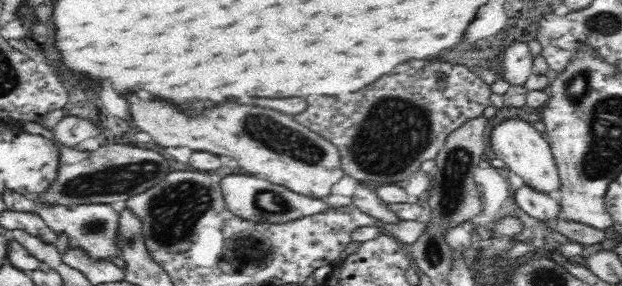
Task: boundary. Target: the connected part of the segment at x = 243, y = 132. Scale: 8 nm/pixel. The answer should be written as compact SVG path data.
M133 95L129 101L131 101L131 111L133 111L135 123L143 131L149 131L153 135L153 142L163 148L189 147L193 152L204 151L229 156L250 174L258 174L261 175L261 179L285 185L299 195L323 199L332 194L333 185L345 174L341 165L339 148L321 134L315 133L297 122L295 117L289 114L279 113L279 111L273 111L273 109L263 109L263 107L237 107L233 103L227 103L227 105L217 107L209 115L187 117L187 115L175 111L171 105L163 105L163 103L157 103L157 101L145 101L145 99L139 99L137 95Z

